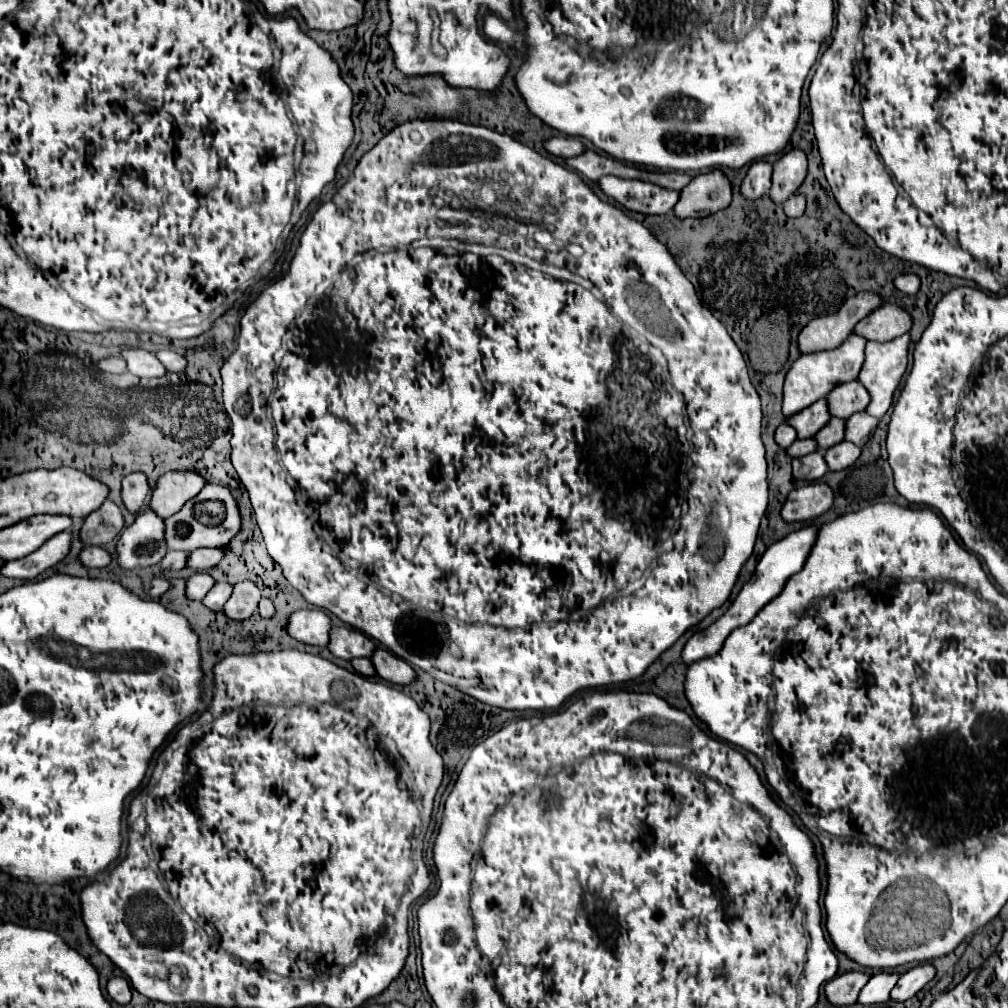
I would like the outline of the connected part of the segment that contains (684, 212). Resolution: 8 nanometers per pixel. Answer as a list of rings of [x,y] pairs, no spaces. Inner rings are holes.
[[[714,168],[706,174],[698,174],[680,192],[680,200],[674,208],[678,218],[700,218],[724,210],[732,202],[732,182],[728,176]]]

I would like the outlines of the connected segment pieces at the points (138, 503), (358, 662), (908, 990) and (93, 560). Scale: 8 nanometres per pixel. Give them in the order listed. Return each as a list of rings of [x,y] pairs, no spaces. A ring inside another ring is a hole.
[[[134,472],[134,474],[128,474],[122,482],[122,500],[124,500],[124,506],[126,510],[130,512],[138,512],[146,498],[150,494],[150,486],[148,486],[148,476],[142,474],[142,472]]]
[[[354,658],[352,660],[352,666],[362,676],[376,676],[376,670],[374,670],[374,666],[372,666],[372,662],[368,658]]]
[[[924,962],[924,964],[910,968],[906,974],[902,974],[900,982],[894,986],[892,1000],[902,1002],[902,1000],[912,998],[916,992],[920,992],[934,978],[936,978],[936,968],[932,962]]]
[[[86,546],[80,554],[80,560],[88,568],[106,568],[112,562],[112,556],[102,546],[100,548],[98,546]]]

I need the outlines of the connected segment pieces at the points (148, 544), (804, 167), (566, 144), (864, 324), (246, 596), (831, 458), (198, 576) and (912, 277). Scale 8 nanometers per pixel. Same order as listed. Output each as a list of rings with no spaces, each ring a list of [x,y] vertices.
[[[152,510],[140,512],[134,524],[122,530],[116,550],[118,562],[126,570],[160,564],[168,552],[164,542],[164,518],[152,514]]]
[[[792,148],[788,154],[784,154],[780,160],[774,162],[774,174],[772,174],[772,188],[770,198],[774,202],[784,202],[804,182],[808,172],[808,158],[804,150]]]
[[[550,138],[544,142],[544,148],[562,158],[572,158],[586,152],[586,146],[578,138]]]
[[[882,304],[872,314],[862,318],[854,332],[862,334],[868,340],[886,342],[896,336],[902,336],[910,332],[912,328],[912,316],[898,304]]]
[[[244,580],[234,586],[230,600],[224,604],[224,612],[230,618],[244,620],[244,618],[250,618],[258,610],[258,602],[260,602],[258,586],[252,580]]]
[[[844,440],[844,442],[828,448],[824,454],[824,460],[830,470],[844,470],[844,468],[852,466],[860,458],[860,454],[862,454],[860,446]]]
[[[196,572],[196,574],[192,574],[192,578],[188,578],[188,582],[186,582],[186,596],[188,596],[190,600],[202,600],[214,584],[216,584],[216,580],[214,580],[210,574],[206,574],[206,572]]]
[[[904,274],[896,278],[896,288],[906,294],[918,294],[920,290],[920,278],[916,274]]]

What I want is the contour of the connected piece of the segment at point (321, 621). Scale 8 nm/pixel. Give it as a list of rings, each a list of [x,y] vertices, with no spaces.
[[[298,610],[288,618],[288,634],[304,644],[328,646],[332,620],[322,610]]]

